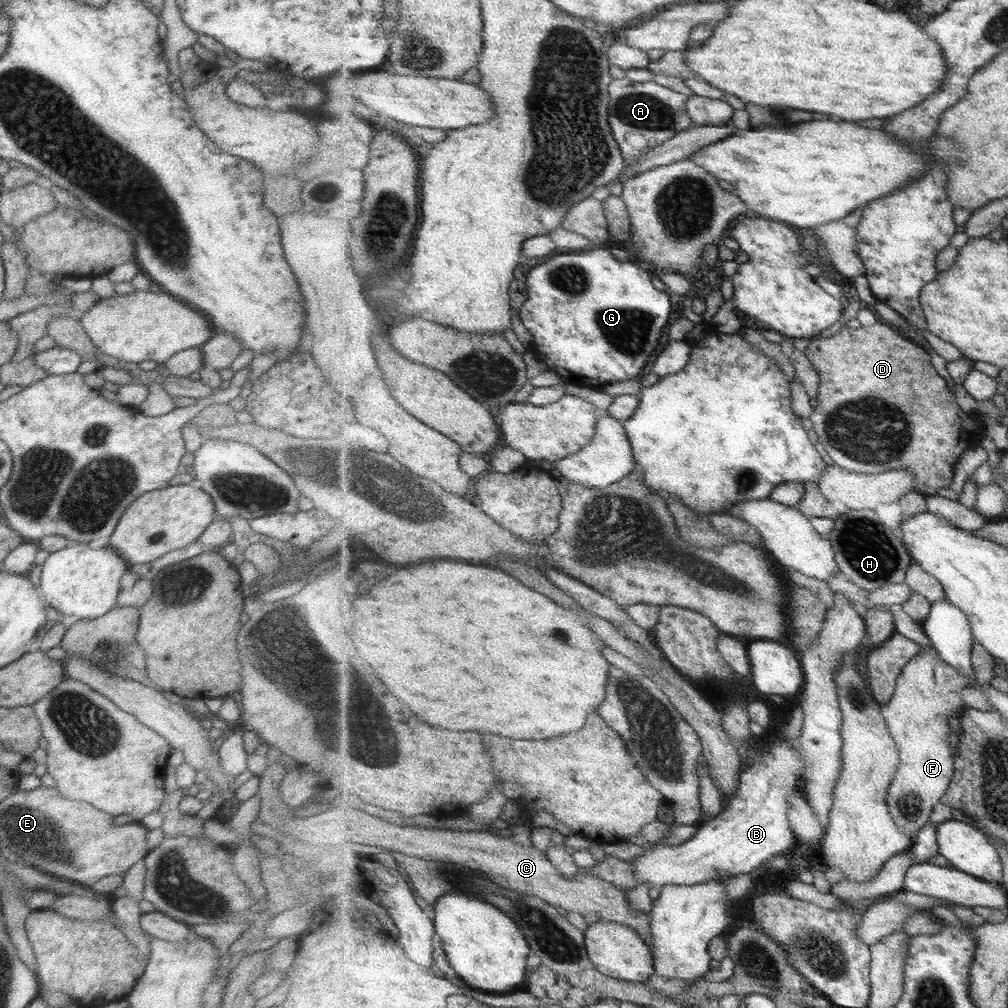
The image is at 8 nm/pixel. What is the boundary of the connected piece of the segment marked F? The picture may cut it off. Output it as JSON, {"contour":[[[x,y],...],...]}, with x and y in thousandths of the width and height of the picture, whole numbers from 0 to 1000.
{"contour":[[[926,640],[925,643],[915,643],[915,647],[901,657],[901,661],[897,663],[897,667],[891,675],[891,683],[889,683],[889,688],[885,690],[885,696],[876,700],[876,708],[884,720],[889,736],[892,737],[893,752],[896,753],[893,755],[893,766],[885,777],[881,796],[891,819],[908,833],[911,831],[913,823],[923,817],[929,800],[936,796],[943,783],[944,775],[947,774],[949,736],[946,726],[942,722],[942,710],[947,708],[955,713],[956,705],[960,702],[957,698],[956,685],[964,681],[967,676],[968,674],[964,671],[960,671],[938,657],[932,646],[927,645]]]}

